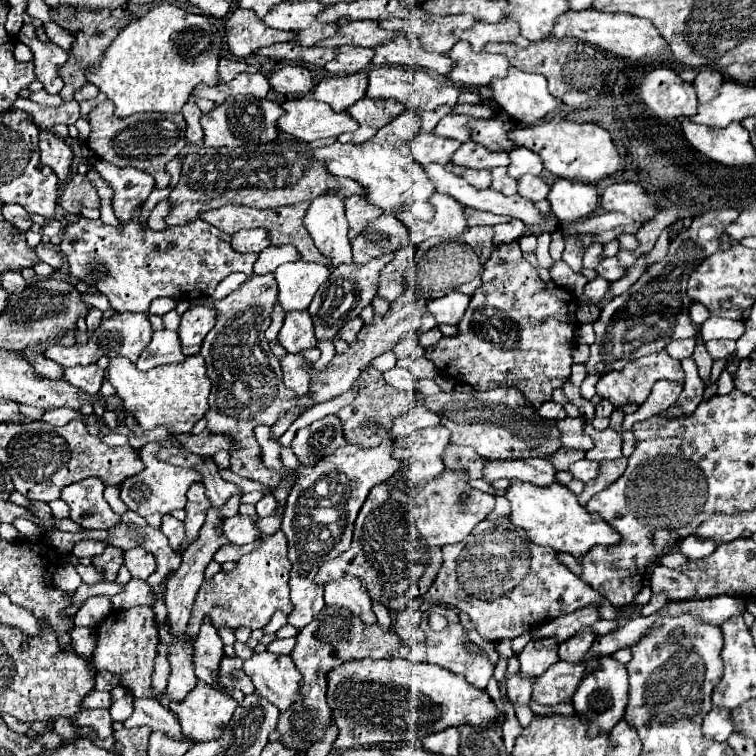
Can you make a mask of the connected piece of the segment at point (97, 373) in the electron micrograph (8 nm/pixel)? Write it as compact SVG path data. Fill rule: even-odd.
M78 365L78 367L64 369L64 379L70 385L86 391L88 395L96 395L100 391L104 375L106 375L106 371L98 369L98 365L86 365L86 367Z

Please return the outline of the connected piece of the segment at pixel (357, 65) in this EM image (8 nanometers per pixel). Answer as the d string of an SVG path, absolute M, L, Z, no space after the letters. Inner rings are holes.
M342 45L340 53L334 61L326 63L326 69L334 75L350 75L372 67L372 47L356 47L356 45Z

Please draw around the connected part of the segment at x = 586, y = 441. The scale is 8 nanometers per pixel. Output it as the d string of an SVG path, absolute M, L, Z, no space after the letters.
M582 431L580 433L562 433L560 443L562 443L564 449L582 449L582 451L588 451L592 447L592 439L588 435L584 435Z

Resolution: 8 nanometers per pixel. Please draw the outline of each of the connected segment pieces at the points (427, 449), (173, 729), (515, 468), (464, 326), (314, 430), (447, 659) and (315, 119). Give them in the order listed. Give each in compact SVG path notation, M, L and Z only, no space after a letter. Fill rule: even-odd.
M442 425L426 427L410 433L400 447L408 447L412 451L412 465L408 469L408 479L412 485L432 481L444 471L444 463L440 459L444 445L448 443L450 431Z
M134 699L134 715L124 721L124 727L140 727L148 725L152 731L160 731L174 741L188 741L182 733L178 717L172 711L166 711L156 699Z
M492 459L486 461L482 475L486 483L494 483L502 477L516 477L534 485L550 485L556 481L556 471L550 467L550 463L546 463L546 459Z
M508 243L498 247L490 255L482 273L482 287L470 299L464 319L458 325L458 335L442 337L438 343L426 349L426 359L430 359L436 369L456 383L470 383L478 391L488 391L494 387L518 387L524 397L540 407L552 399L552 391L562 387L570 377L572 349L576 339L576 307L578 301L572 291L558 287L556 283L544 283L536 269L524 259L518 243Z
M328 415L304 429L298 429L292 441L292 451L304 467L314 467L318 459L324 459L342 445L346 445L342 421L336 415Z
M430 607L424 615L422 615L422 629L426 633L426 643L424 643L424 661L428 663L436 663L456 675L464 675L466 681L478 689L484 689L488 685L488 679L492 677L494 673L494 665L488 661L488 657L484 655L470 655L464 647L462 647L462 641L466 641L466 635L464 635L464 627L460 625L460 619L456 615L456 611L452 609L440 609L440 613L448 619L448 625L442 629L442 631L432 631L432 627L428 625L428 617L430 613L434 611L434 607Z
M308 97L284 101L282 107L286 113L278 119L278 129L302 141L338 137L346 131L358 129L358 123L350 117L350 113L334 113L324 103L318 103Z

